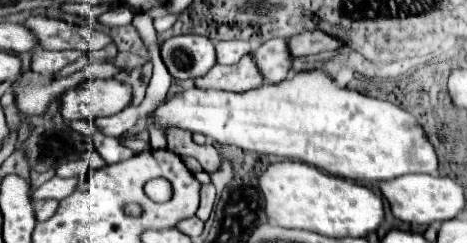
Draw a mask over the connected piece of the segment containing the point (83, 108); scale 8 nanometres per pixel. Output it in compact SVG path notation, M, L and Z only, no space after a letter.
M115 78L87 80L61 96L65 120L97 120L133 104L133 88Z

